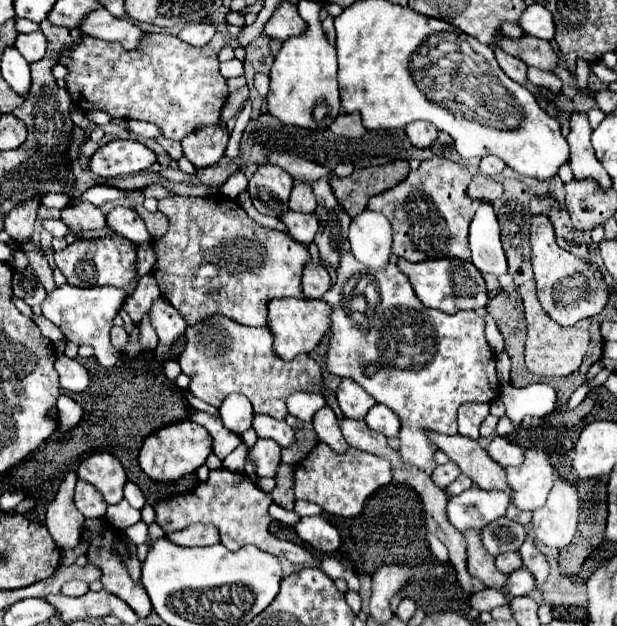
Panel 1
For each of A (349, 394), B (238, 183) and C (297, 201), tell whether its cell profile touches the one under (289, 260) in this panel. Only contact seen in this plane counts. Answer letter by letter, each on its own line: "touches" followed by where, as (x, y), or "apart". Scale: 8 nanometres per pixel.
A: apart
B: touches (227, 197)
C: apart

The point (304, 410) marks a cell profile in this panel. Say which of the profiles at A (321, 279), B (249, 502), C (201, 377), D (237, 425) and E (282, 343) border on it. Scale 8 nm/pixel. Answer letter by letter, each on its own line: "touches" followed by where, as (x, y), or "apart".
A: apart
B: apart
C: touches (290, 395)
D: apart
E: apart

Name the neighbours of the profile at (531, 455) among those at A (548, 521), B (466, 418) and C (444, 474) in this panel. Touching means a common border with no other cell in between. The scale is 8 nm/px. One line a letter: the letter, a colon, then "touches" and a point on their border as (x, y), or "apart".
A: touches (548, 495)
B: apart
C: apart

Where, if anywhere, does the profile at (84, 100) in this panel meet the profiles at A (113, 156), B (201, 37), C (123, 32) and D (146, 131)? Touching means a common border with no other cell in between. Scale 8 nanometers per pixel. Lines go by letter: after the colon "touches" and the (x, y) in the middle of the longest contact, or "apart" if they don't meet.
A: apart
B: touches (193, 45)
C: touches (118, 42)
D: touches (146, 121)

